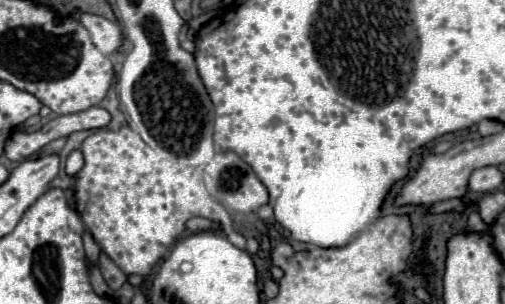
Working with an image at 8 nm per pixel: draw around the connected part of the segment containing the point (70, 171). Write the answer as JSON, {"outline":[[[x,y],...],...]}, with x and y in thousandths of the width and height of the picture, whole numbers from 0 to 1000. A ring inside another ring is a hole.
{"outline":[[[149,490],[149,497],[141,497],[141,510],[133,516],[133,536],[129,536],[129,569],[145,589],[145,582],[152,582],[152,569],[160,563],[160,543],[168,543],[164,510],[160,510],[160,497],[156,497],[156,490]]]}

